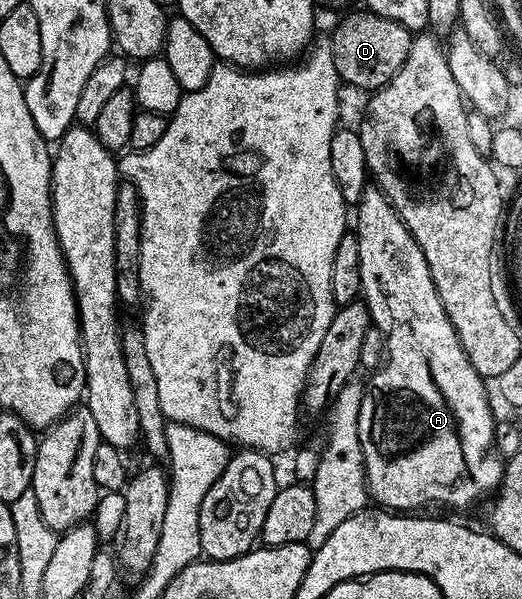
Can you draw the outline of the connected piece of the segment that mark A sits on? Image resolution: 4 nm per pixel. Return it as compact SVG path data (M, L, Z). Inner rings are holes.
M369 188L362 192L358 205L355 207L356 210L356 227L354 227L354 233L356 239L358 240L358 260L362 264L362 301L368 308L368 315L372 318L372 326L379 330L384 339L384 349L386 353L383 355L382 361L378 369L371 375L372 378L368 382L368 387L365 388L364 394L359 395L360 399L360 411L358 412L358 440L362 444L362 456L364 457L364 475L368 481L368 493L370 495L371 501L373 503L379 504L381 507L387 508L392 512L416 512L419 506L449 506L452 510L464 510L467 506L472 506L476 501L479 500L483 494L491 495L493 491L499 487L500 477L504 475L505 463L502 461L499 454L496 453L494 446L494 421L492 422L492 410L488 407L488 394L484 391L484 386L486 386L485 379L481 378L480 373L474 368L474 364L470 364L470 360L466 356L466 352L462 348L462 344L458 340L458 336L454 332L454 324L450 324L450 320L446 316L446 308L442 304L442 300L438 296L436 291L436 285L434 280L430 276L430 268L426 264L426 256L422 252L422 248L418 248L418 244L414 240L414 236L406 228L406 224L398 216L398 212L392 206L392 201L387 198L386 195L379 190L379 188Z

